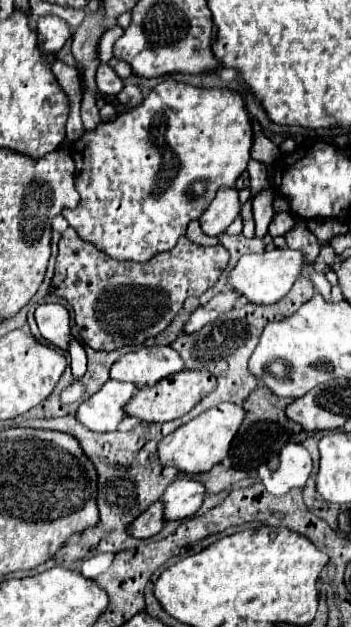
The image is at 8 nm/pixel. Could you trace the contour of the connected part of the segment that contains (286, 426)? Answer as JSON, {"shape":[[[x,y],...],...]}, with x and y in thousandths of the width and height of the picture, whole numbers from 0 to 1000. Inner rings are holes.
{"shape":[[[735,612],[724,619],[724,625],[695,638],[701,663],[695,663],[695,673],[684,676],[672,702],[661,705],[655,734],[661,734],[667,746],[729,750],[729,740],[764,737],[781,727],[781,721],[792,724],[803,718],[803,711],[826,702],[832,692],[849,692],[860,686],[849,676],[832,676],[832,670],[821,670],[809,663],[809,651],[826,641],[832,638],[809,638],[809,635],[764,625],[764,619],[752,619],[746,612]]]}

